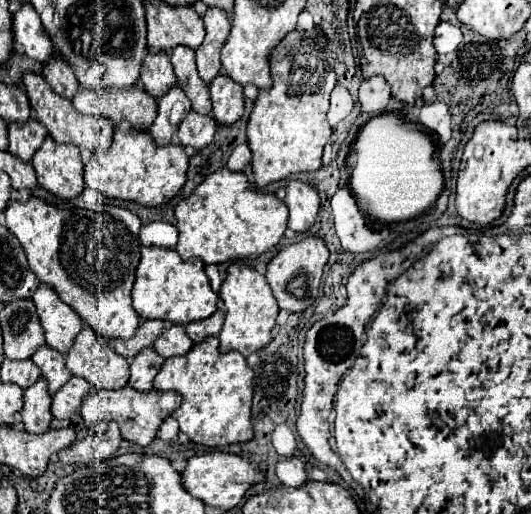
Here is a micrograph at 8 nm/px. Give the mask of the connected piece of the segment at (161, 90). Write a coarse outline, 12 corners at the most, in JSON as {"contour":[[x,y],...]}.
{"contour":[[147,53],[141,85],[159,99],[175,87],[169,55]]}

